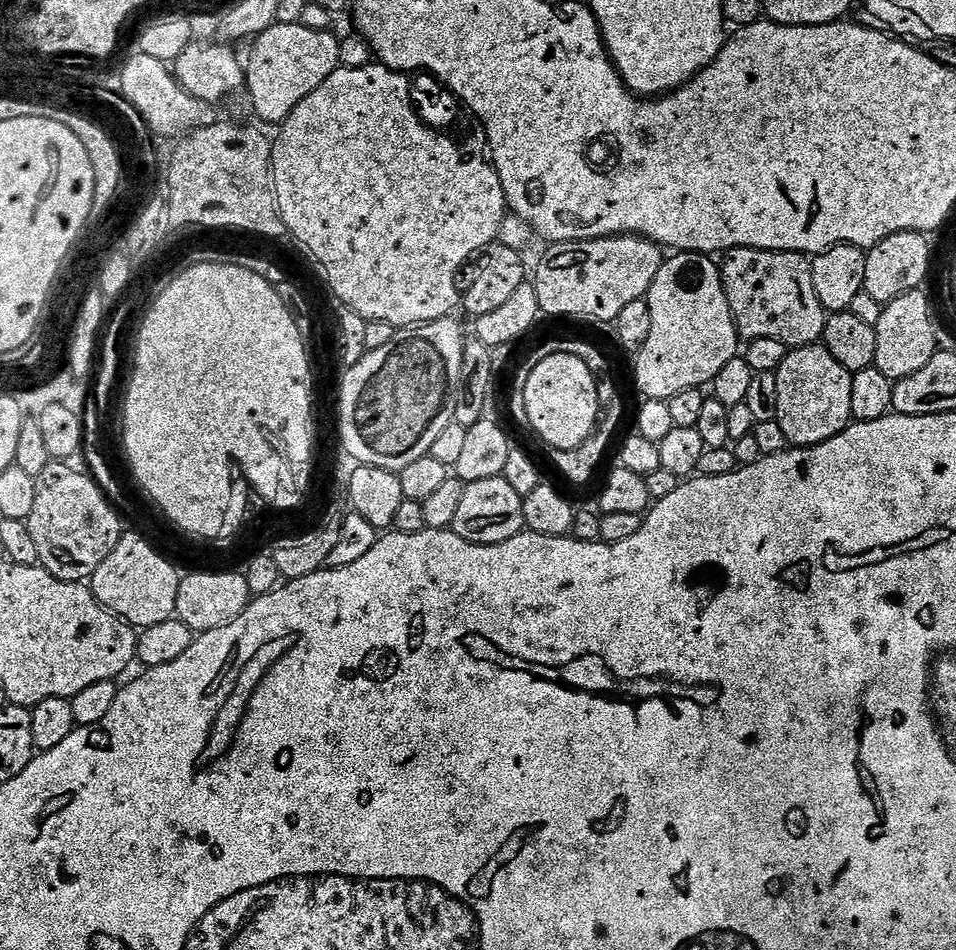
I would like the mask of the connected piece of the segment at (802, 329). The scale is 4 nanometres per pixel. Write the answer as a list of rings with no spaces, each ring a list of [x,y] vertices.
[[[731,248],[723,253],[720,276],[741,337],[774,338],[790,350],[823,341],[829,313],[825,312],[822,302],[818,302],[812,261],[805,253]]]

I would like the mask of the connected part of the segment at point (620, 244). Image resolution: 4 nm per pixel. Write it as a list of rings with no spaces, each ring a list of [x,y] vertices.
[[[603,236],[597,240],[553,243],[536,264],[538,306],[547,316],[581,316],[614,322],[630,302],[647,297],[666,252],[646,236]]]

